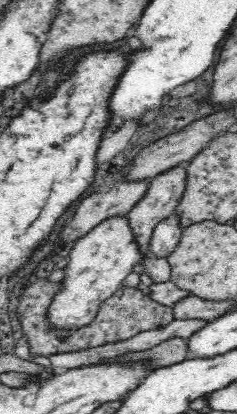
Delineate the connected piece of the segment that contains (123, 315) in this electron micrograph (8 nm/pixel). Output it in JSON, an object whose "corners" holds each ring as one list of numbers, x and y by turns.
{"corners":[[39,279,37,283,31,284,23,292,21,303,18,306,18,314,22,330,28,336,32,354,48,357,52,354,76,352,102,344,116,343,132,338,138,332,164,328,173,320,172,306,164,306,154,302,148,294,137,287,124,287,118,288,110,298,106,298,90,325,82,326,78,330,55,330,47,324,45,312,53,294,59,289,60,285,61,282,49,283,45,279]]}

